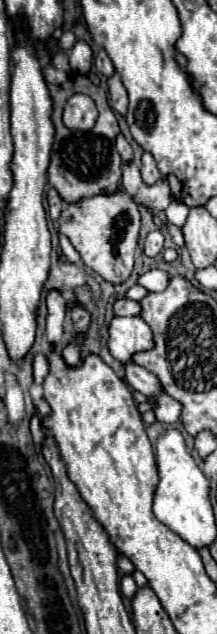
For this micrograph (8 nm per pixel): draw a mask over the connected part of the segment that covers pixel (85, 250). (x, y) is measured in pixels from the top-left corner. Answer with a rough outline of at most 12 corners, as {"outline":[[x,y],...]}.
{"outline":[[124,190],[68,204],[58,222],[110,284],[134,270],[140,212]]}

